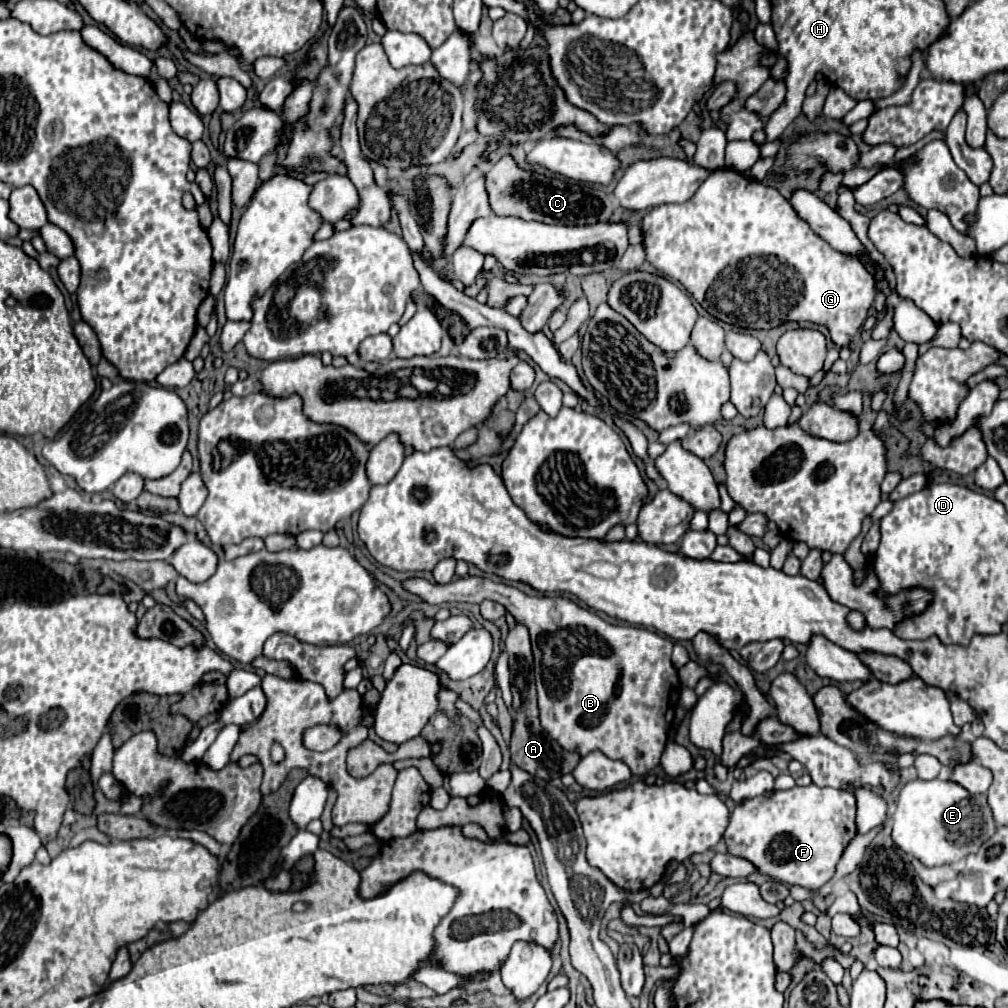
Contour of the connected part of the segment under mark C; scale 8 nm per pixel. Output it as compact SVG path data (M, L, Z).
M504 154L486 170L486 192L490 208L496 216L514 216L520 220L536 220L544 224L584 226L610 220L612 202L610 196L594 184L550 178L538 172L524 170L510 154Z

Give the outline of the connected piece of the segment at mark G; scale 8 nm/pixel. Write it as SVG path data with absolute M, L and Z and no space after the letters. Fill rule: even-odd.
M714 170L706 182L696 190L696 194L688 200L688 202L682 202L682 204L660 204L660 206L654 206L642 220L642 234L644 234L644 246L646 246L646 258L648 262L664 272L668 278L676 278L700 304L702 308L712 314L714 318L722 320L722 322L730 322L734 326L740 326L740 328L752 328L752 330L770 330L770 328L776 328L780 324L786 324L786 322L810 322L810 324L822 324L828 328L830 332L830 338L834 342L836 348L844 348L852 342L852 338L860 332L866 316L868 316L868 310L870 306L874 304L874 296L876 296L876 284L874 284L874 278L864 270L864 266L854 260L854 256L846 254L846 252L840 252L836 248L832 248L824 238L820 238L818 234L814 234L810 230L810 226L806 226L806 222L802 222L790 202L786 198L782 198L778 194L776 188L772 186L766 186L762 182L756 182L752 178L746 178L742 176L740 172L736 170Z

